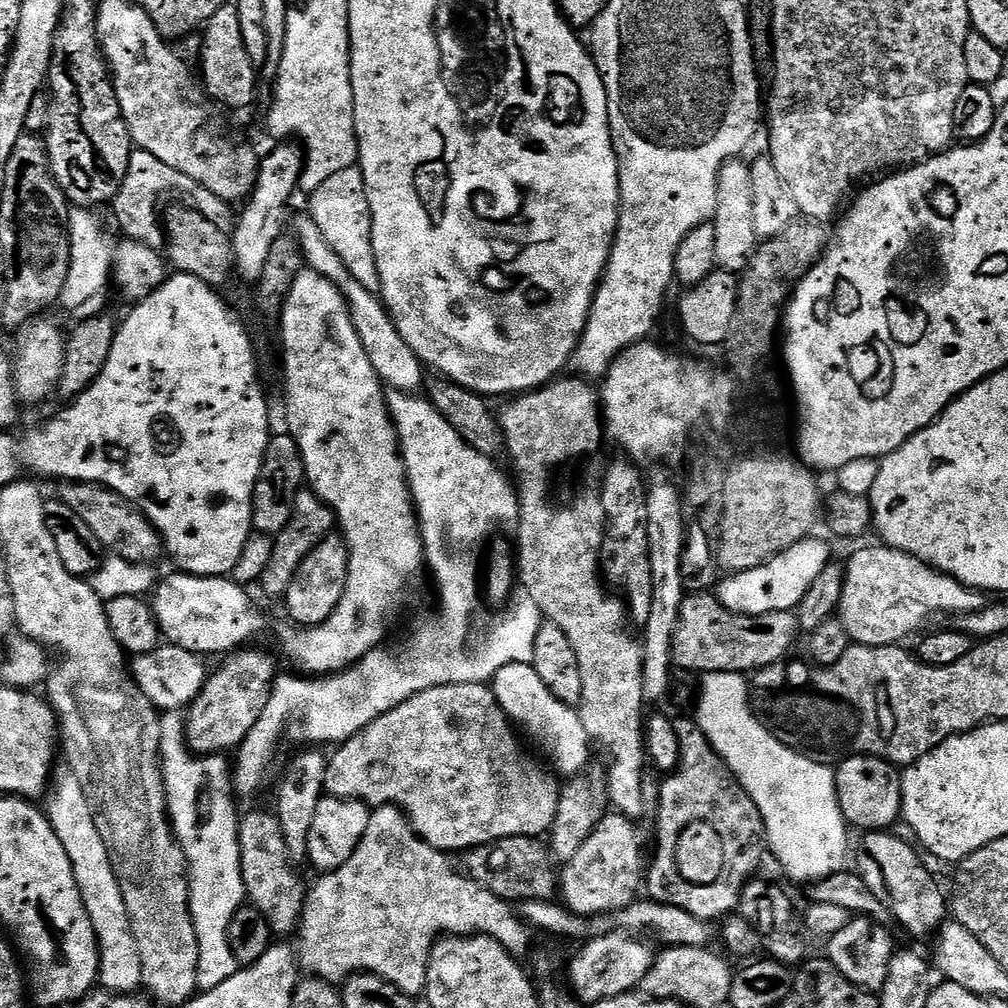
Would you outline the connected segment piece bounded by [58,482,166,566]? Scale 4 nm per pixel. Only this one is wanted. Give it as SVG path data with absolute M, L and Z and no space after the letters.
M64 482L59 485L60 496L59 503L70 506L70 510L74 510L74 514L78 514L78 518L82 518L82 522L86 522L86 526L90 526L90 530L94 530L94 534L98 537L98 542L102 542L102 546L113 556L120 556L129 560L131 563L155 565L155 560L165 555L166 549L164 541L160 538L160 531L149 522L147 516L144 515L142 509L131 504L122 494L118 494L113 488L106 488L103 484L86 484L83 482Z

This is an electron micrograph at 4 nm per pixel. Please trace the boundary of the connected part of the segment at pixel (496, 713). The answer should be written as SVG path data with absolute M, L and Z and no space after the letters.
M487 684L480 685L438 685L436 687L424 686L419 692L397 709L374 721L372 725L366 726L356 736L341 743L336 753L331 753L326 778L324 779L324 790L329 796L337 796L343 800L363 800L373 809L385 806L399 806L404 809L404 815L415 829L421 840L437 848L439 852L449 854L460 854L470 848L477 848L483 844L495 844L497 840L514 838L515 836L543 837L551 833L552 824L556 821L558 808L560 806L560 793L562 791L561 781L556 781L538 761L532 756L524 753L520 740L516 737L517 729L504 713L502 706L496 701L493 689Z

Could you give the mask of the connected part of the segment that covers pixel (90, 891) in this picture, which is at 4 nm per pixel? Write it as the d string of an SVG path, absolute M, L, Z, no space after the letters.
M60 767L52 779L52 802L48 817L59 842L66 847L66 854L74 866L75 880L83 896L84 905L91 916L97 943L100 946L100 978L103 989L117 994L132 994L143 985L143 964L138 942L133 932L132 917L121 892L119 878L114 868L113 855L102 838L96 812L88 800L81 775L71 767Z

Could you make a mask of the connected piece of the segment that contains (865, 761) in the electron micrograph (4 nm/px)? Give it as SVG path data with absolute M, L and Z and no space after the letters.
M867 754L849 756L839 764L840 768L835 769L836 796L847 823L853 829L864 828L868 832L891 829L891 824L901 819L904 806L904 794L900 789L902 776L897 765L888 763L881 756Z

